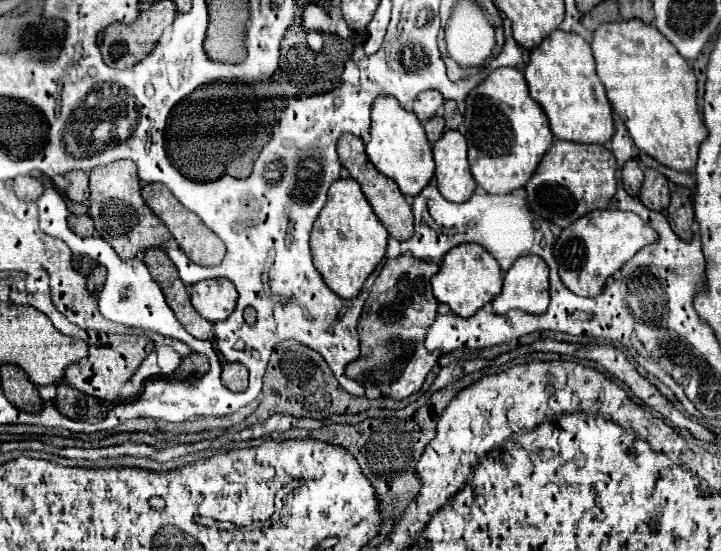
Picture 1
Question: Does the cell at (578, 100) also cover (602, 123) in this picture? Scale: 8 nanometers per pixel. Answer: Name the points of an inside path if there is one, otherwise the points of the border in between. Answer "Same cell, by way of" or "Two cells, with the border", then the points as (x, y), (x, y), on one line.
Same cell, by way of (602, 122)

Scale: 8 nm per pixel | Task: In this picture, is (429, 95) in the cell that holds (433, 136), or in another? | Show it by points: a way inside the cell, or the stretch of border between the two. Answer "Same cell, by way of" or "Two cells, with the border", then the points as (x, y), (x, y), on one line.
Two cells, with the border (423, 123), (426, 123), (428, 120), (433, 119), (433, 117), (437, 115), (437, 113), (442, 112)

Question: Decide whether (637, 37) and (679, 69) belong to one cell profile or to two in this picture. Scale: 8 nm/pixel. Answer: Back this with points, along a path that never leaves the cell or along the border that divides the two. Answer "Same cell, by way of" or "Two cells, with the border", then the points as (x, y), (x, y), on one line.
Same cell, by way of (672, 74)

